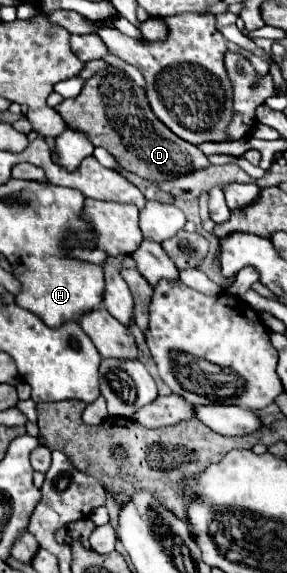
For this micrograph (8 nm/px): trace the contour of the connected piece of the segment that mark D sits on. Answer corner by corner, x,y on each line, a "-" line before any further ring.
114,66
98,70
84,82
82,92
76,98
64,100
56,106
56,110
66,126
86,132
94,146
106,148
116,158
120,168
146,180
160,182
210,164
194,144
188,144
174,132
166,130
166,126
154,116
144,92
140,92
126,72

